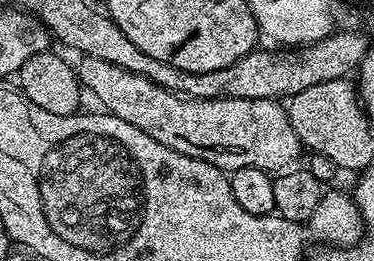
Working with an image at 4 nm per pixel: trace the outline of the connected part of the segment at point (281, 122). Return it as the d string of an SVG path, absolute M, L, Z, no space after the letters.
M82 57L80 61L79 77L82 87L88 93L90 90L105 105L102 107L108 113L115 115L119 120L127 120L127 124L135 124L139 132L147 132L151 140L159 140L159 144L167 144L167 148L175 148L175 152L183 152L183 156L195 156L226 172L239 168L281 172L292 167L296 163L293 161L303 154L299 136L295 136L295 128L291 128L289 111L280 101L272 98L259 100L182 98L180 94L172 94L167 88L159 88L159 84L147 80L147 76L139 76L135 72L127 72L127 68L119 68L119 64L109 64L107 60L87 57Z

